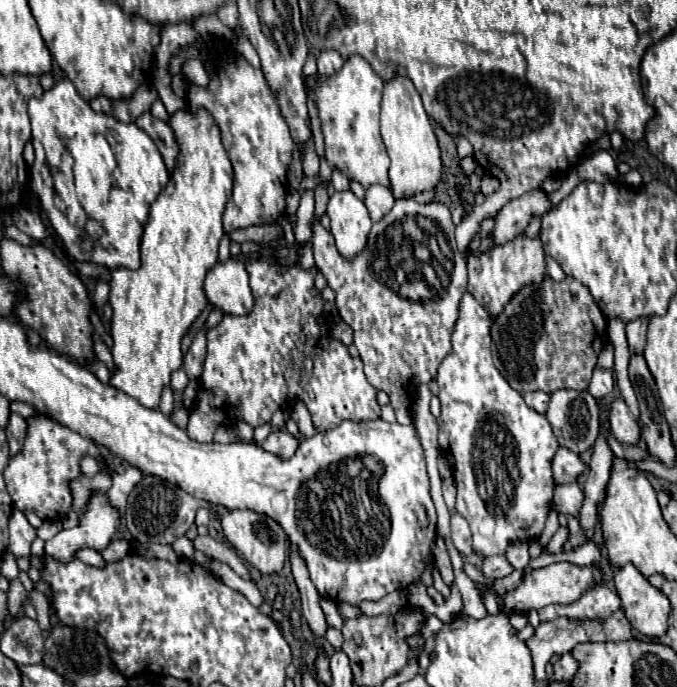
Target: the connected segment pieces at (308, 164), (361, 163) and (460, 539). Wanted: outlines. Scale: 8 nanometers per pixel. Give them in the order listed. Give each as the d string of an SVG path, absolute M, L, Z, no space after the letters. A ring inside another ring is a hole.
M313 141L307 143L307 153L305 153L305 159L303 159L303 171L305 171L305 175L309 179L313 179L317 175L317 171L319 171L319 157L317 157L317 153L313 149Z
M351 55L345 63L355 63L355 83L353 75L345 69L331 77L317 77L309 89L309 77L305 79L307 95L315 101L321 121L321 131L325 137L325 157L329 167L339 169L347 179L359 181L365 189L379 183L389 187L389 155L379 135L379 111L383 79L371 69L371 65L361 55Z
M451 513L451 539L463 557L473 553L469 523L459 513Z

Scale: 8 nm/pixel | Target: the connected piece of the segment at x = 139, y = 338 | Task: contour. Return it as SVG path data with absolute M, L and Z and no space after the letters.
M185 107L185 109L179 109L171 115L169 119L169 127L173 129L175 133L175 141L179 145L179 157L177 157L177 167L175 171L171 173L171 179L167 183L167 187L163 189L163 193L157 197L157 201L151 205L149 209L149 219L145 223L145 229L143 229L143 237L141 237L141 267L135 269L135 271L113 271L111 275L111 295L109 295L109 303L113 307L113 319L111 319L111 337L113 337L113 361L115 361L115 367L117 371L113 373L111 377L111 385L125 391L127 395L131 395L135 401L139 401L143 407L149 407L149 409L157 409L159 407L159 401L161 401L161 391L165 385L169 385L169 377L175 369L181 369L183 365L183 353L181 353L181 339L183 335L189 331L191 323L197 319L197 315L205 309L207 301L205 301L205 295L203 295L203 279L207 275L207 271L217 263L217 247L219 247L219 239L223 237L223 223L221 223L221 217L223 217L223 211L225 211L225 205L231 197L231 189L233 189L233 169L231 169L231 161L227 159L227 153L221 145L221 135L219 135L219 129L217 129L217 123L213 119L213 115L199 107L197 111L193 111L191 107Z

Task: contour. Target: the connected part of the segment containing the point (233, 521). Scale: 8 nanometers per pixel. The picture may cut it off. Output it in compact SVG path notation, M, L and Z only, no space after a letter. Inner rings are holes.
M239 509L239 511L227 511L221 517L221 527L227 541L237 549L237 553L245 557L263 575L273 575L283 569L285 555L287 555L287 535L277 521L249 509Z

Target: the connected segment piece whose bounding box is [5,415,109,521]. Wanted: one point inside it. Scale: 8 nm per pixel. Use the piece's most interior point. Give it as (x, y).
(38, 477)

